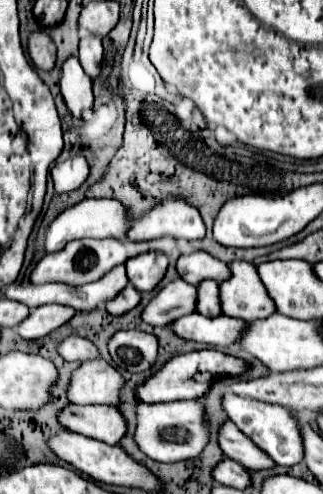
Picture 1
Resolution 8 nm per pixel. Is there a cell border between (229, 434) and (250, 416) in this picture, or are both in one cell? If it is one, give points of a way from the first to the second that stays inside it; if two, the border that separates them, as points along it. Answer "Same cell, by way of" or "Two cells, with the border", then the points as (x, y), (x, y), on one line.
Two cells, with the border (229, 421), (232, 421), (232, 424), (235, 424), (239, 431), (244, 433), (244, 436), (250, 437), (251, 441), (259, 449), (267, 453), (276, 465)

